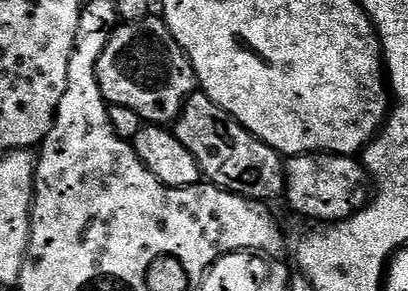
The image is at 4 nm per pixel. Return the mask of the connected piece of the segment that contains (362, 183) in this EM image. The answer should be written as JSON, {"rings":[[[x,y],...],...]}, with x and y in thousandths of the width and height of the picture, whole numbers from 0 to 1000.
{"rings":[[[738,526],[699,557],[701,656],[696,691],[703,691],[740,746],[762,746],[779,766],[826,766],[848,759],[895,718],[912,687],[912,612],[897,588],[895,564],[875,536],[836,526]]]}

